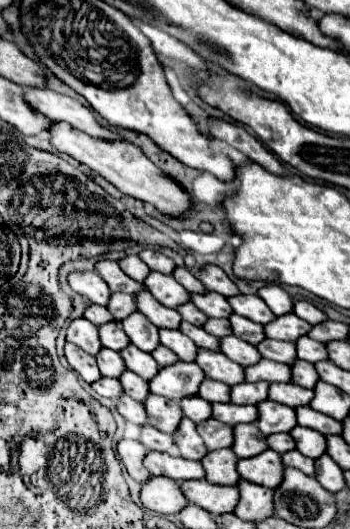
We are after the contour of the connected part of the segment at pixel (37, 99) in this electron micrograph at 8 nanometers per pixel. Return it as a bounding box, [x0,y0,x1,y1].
[25,87,123,141]

